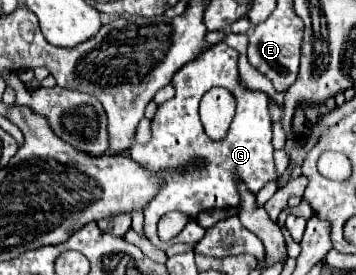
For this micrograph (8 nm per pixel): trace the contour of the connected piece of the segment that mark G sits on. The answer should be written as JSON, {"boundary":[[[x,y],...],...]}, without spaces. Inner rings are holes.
{"boundary":[[[216,44],[214,48],[200,54],[196,60],[188,62],[174,74],[176,96],[162,106],[158,106],[156,116],[152,118],[152,136],[150,142],[135,142],[129,156],[146,166],[148,170],[168,168],[169,175],[158,194],[148,203],[143,211],[146,238],[160,250],[166,251],[174,242],[196,244],[204,236],[204,228],[198,224],[198,214],[206,210],[238,207],[240,195],[236,190],[236,179],[242,180],[248,190],[257,193],[269,181],[274,181],[274,147],[272,145],[272,122],[268,116],[268,94],[262,90],[248,90],[240,86],[238,78],[238,52],[226,44]],[[222,86],[232,92],[236,98],[236,114],[230,122],[226,138],[212,140],[200,122],[198,104],[202,96],[214,88]],[[193,159],[199,162],[200,171],[192,171]],[[176,170],[179,170],[176,173]],[[167,211],[186,214],[190,220],[184,230],[172,238],[172,242],[162,242],[158,237],[157,224]]]}

